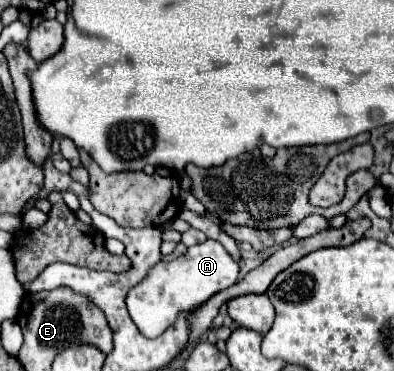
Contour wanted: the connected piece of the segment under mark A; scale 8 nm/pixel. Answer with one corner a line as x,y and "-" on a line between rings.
205,240
203,244
191,246
185,256
177,260
159,262
147,278
127,294
127,310
137,324
139,332
147,338
155,338
163,334
175,320
179,312
189,314
189,310
197,308
213,294
233,286
239,278
239,264
227,254
221,242

